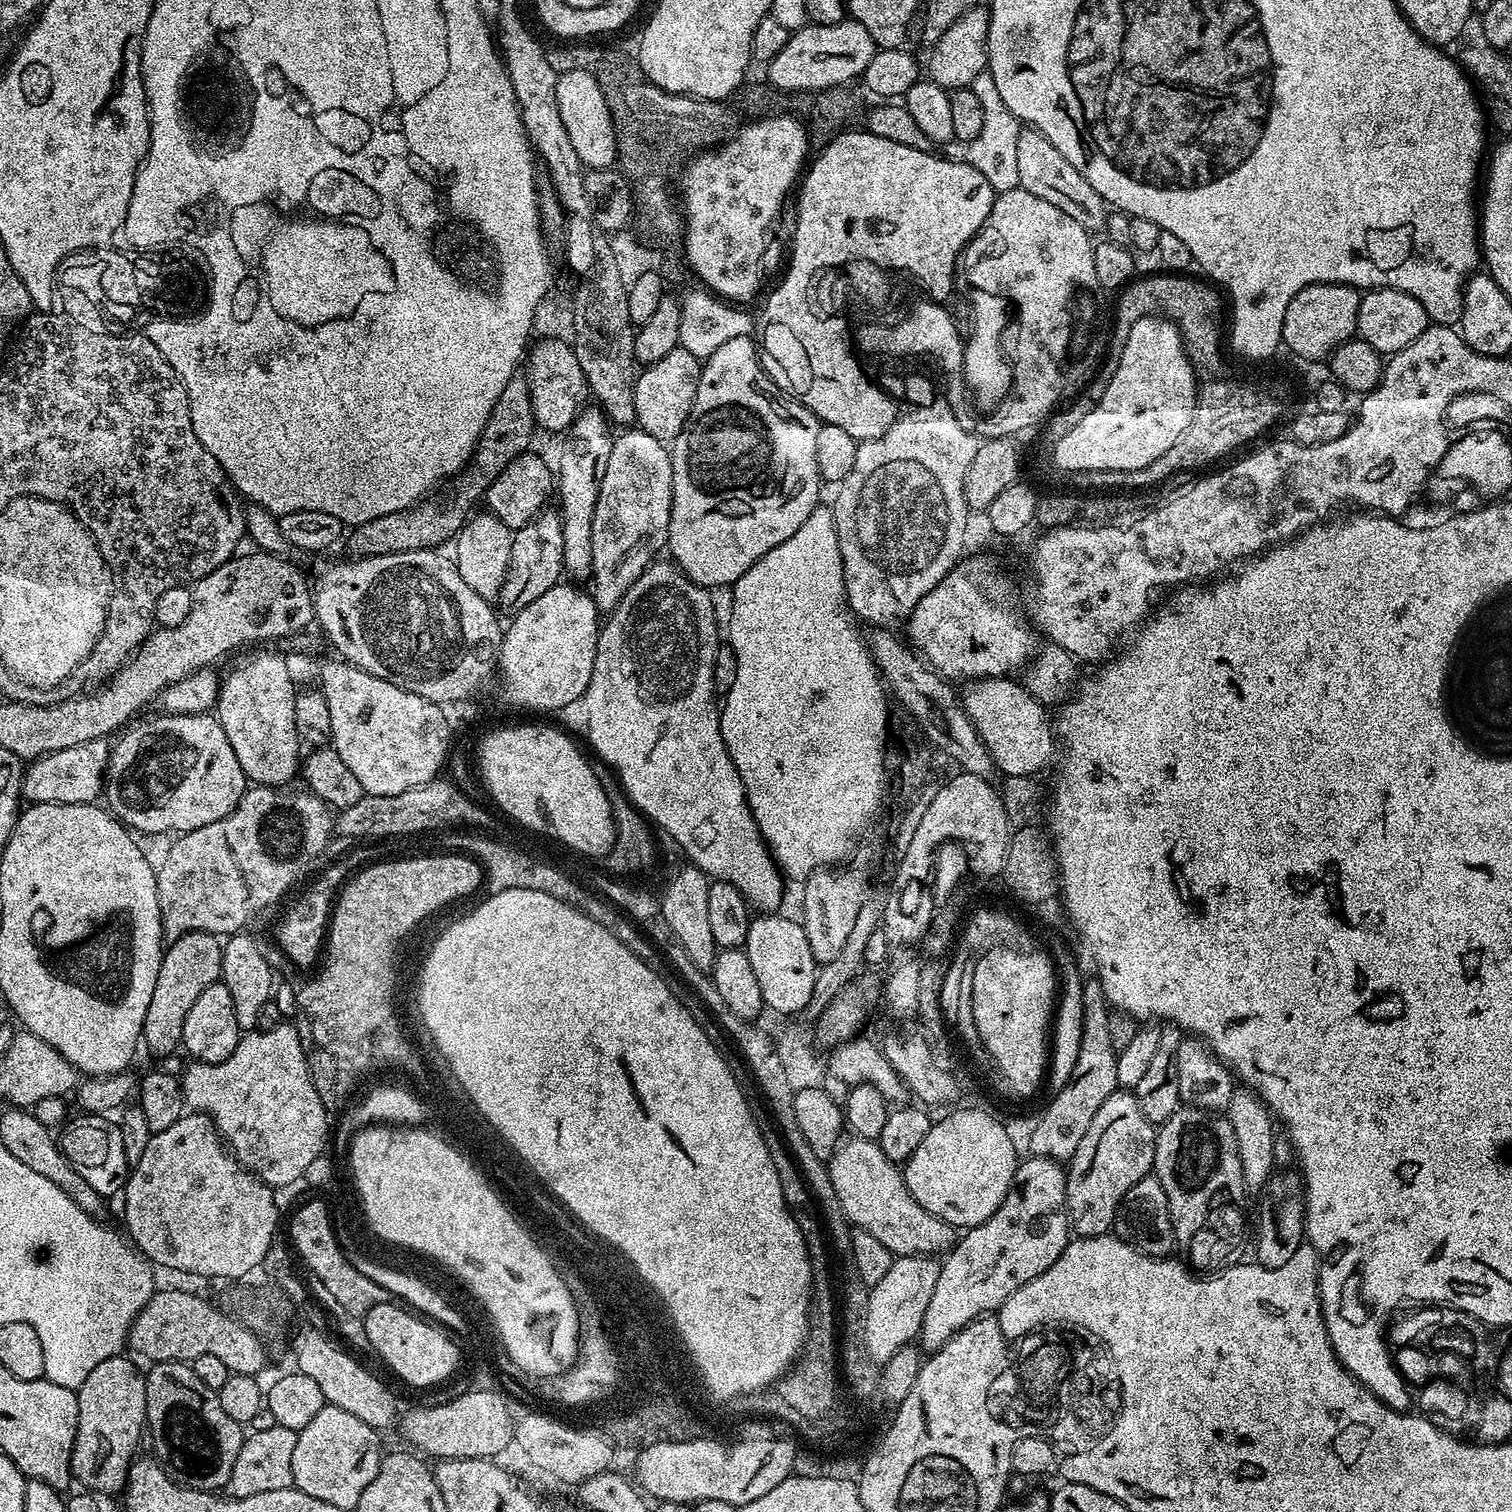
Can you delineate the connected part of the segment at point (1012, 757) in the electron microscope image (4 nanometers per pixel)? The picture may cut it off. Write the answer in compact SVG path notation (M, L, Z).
M992 677L973 681L970 686L972 690L962 694L962 705L987 747L995 769L1005 777L1014 775L1031 777L1051 762L1054 746L1056 747L1056 736L1050 718L1048 720L1046 716L1045 705L1030 695L1019 681L1014 681L1015 679L1011 677Z

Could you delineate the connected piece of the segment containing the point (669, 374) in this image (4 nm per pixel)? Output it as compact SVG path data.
M678 346L665 357L647 365L637 375L634 404L637 425L641 431L665 442L675 440L693 408L701 367L701 359Z

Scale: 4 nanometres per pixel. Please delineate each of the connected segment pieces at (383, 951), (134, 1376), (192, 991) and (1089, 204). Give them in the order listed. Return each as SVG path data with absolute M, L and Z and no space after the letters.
M456 854L460 856L408 856L405 860L384 860L381 864L372 864L369 868L361 867L356 877L339 889L335 897L335 903L331 907L330 923L328 928L328 949L324 952L324 965L317 967L312 977L304 985L296 988L297 1012L294 1023L298 1030L298 1038L302 1042L304 1057L308 1063L308 1073L312 1075L314 1090L318 1090L318 1098L322 1098L322 1106L328 1109L329 1113L336 1114L341 1111L353 1099L352 1091L363 1082L367 1076L376 1076L383 1069L387 1068L408 1068L409 1041L404 1037L404 1028L400 1025L400 1016L396 1013L396 951L400 943L423 922L427 916L435 914L439 908L455 902L459 896L468 896L480 888L480 876L482 880L482 865L479 860L468 854Z
M121 1354L106 1358L106 1362L98 1362L98 1366L90 1370L86 1382L82 1382L82 1386L76 1392L78 1430L72 1451L72 1479L81 1489L99 1494L101 1497L112 1496L115 1492L116 1495L123 1493L124 1485L128 1483L128 1471L137 1455L136 1447L140 1444L140 1435L145 1435L146 1432L145 1373L139 1372L126 1357L127 1355Z
M188 932L167 945L158 970L158 983L154 985L150 1006L146 1006L143 1047L148 1047L157 1058L171 1056L181 1047L186 1014L190 1014L190 1006L198 1002L202 990L220 980L221 966L221 941L209 932Z
M1031 126L1021 127L1018 134L1018 184L1019 187L1030 190L1030 194L1035 194L1037 198L1043 198L1053 206L1058 206L1062 214L1070 214L1074 222L1078 222L1083 228L1098 230L1105 227L1106 205L1103 198L1086 182L1062 154L1058 154L1058 146L1050 142L1037 128Z

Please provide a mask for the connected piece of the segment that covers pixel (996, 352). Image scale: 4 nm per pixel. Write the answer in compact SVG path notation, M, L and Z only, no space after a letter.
M972 288L972 333L967 333L964 343L964 382L971 399L987 410L1009 399L1012 391L1012 365L1006 355L1006 348L1000 345L1004 336L1004 327L1009 327L1010 312L1003 296L995 296L986 290Z

